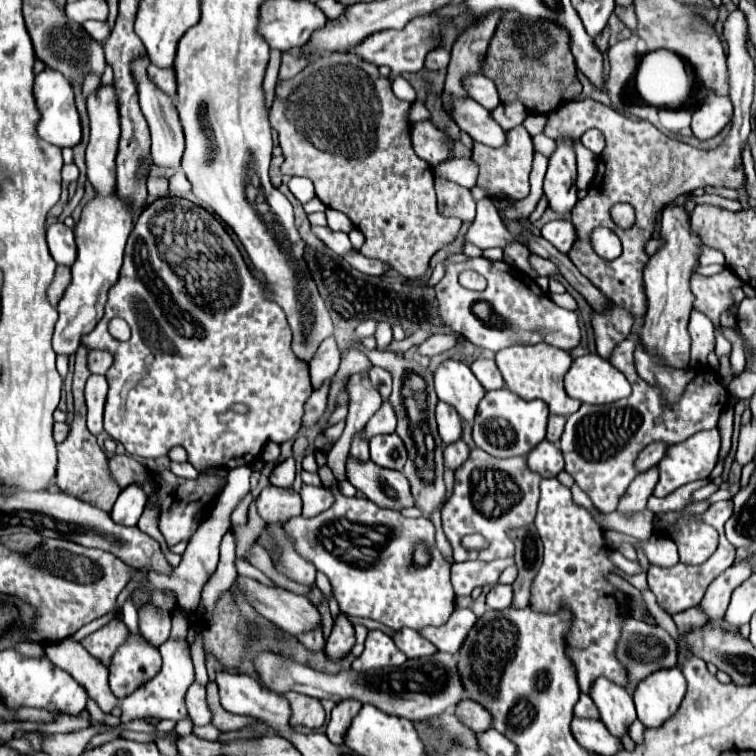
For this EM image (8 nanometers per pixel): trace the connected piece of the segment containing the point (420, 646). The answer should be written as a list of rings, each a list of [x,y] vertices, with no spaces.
[[[400,629],[400,631],[394,633],[392,639],[394,639],[396,647],[410,659],[412,657],[426,657],[426,655],[436,653],[436,647],[414,629]]]

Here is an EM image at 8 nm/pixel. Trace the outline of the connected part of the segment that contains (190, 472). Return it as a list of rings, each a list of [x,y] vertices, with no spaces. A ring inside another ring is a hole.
[[[172,463],[170,465],[170,471],[178,477],[184,477],[184,479],[196,479],[200,473],[190,465],[190,463]]]

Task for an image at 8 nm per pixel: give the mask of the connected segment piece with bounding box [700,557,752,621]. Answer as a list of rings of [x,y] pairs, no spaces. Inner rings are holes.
[[[744,557],[742,561],[736,561],[734,565],[730,565],[726,571],[722,571],[722,575],[718,575],[718,579],[714,579],[714,583],[710,583],[704,599],[702,599],[702,607],[704,611],[710,615],[710,621],[714,617],[720,617],[726,613],[726,607],[730,603],[730,595],[732,591],[744,581],[748,579],[748,575],[752,573],[750,567],[750,557]]]

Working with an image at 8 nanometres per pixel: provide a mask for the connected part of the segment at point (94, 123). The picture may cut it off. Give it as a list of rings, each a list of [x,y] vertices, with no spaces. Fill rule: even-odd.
[[[100,87],[86,101],[88,119],[90,119],[90,143],[86,147],[86,169],[88,179],[94,185],[94,191],[100,195],[110,195],[116,189],[116,151],[120,139],[120,123],[118,123],[118,99],[114,87]]]

